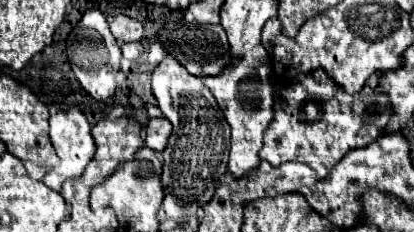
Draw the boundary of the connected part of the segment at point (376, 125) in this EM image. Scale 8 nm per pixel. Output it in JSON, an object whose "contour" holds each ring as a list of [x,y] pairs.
{"contour":[[[317,68],[311,74],[289,78],[275,88],[275,120],[263,134],[259,158],[271,166],[303,162],[323,178],[347,152],[375,142],[389,120],[391,104],[387,102],[387,94],[379,92],[375,84],[363,88],[359,94],[347,94]]]}

